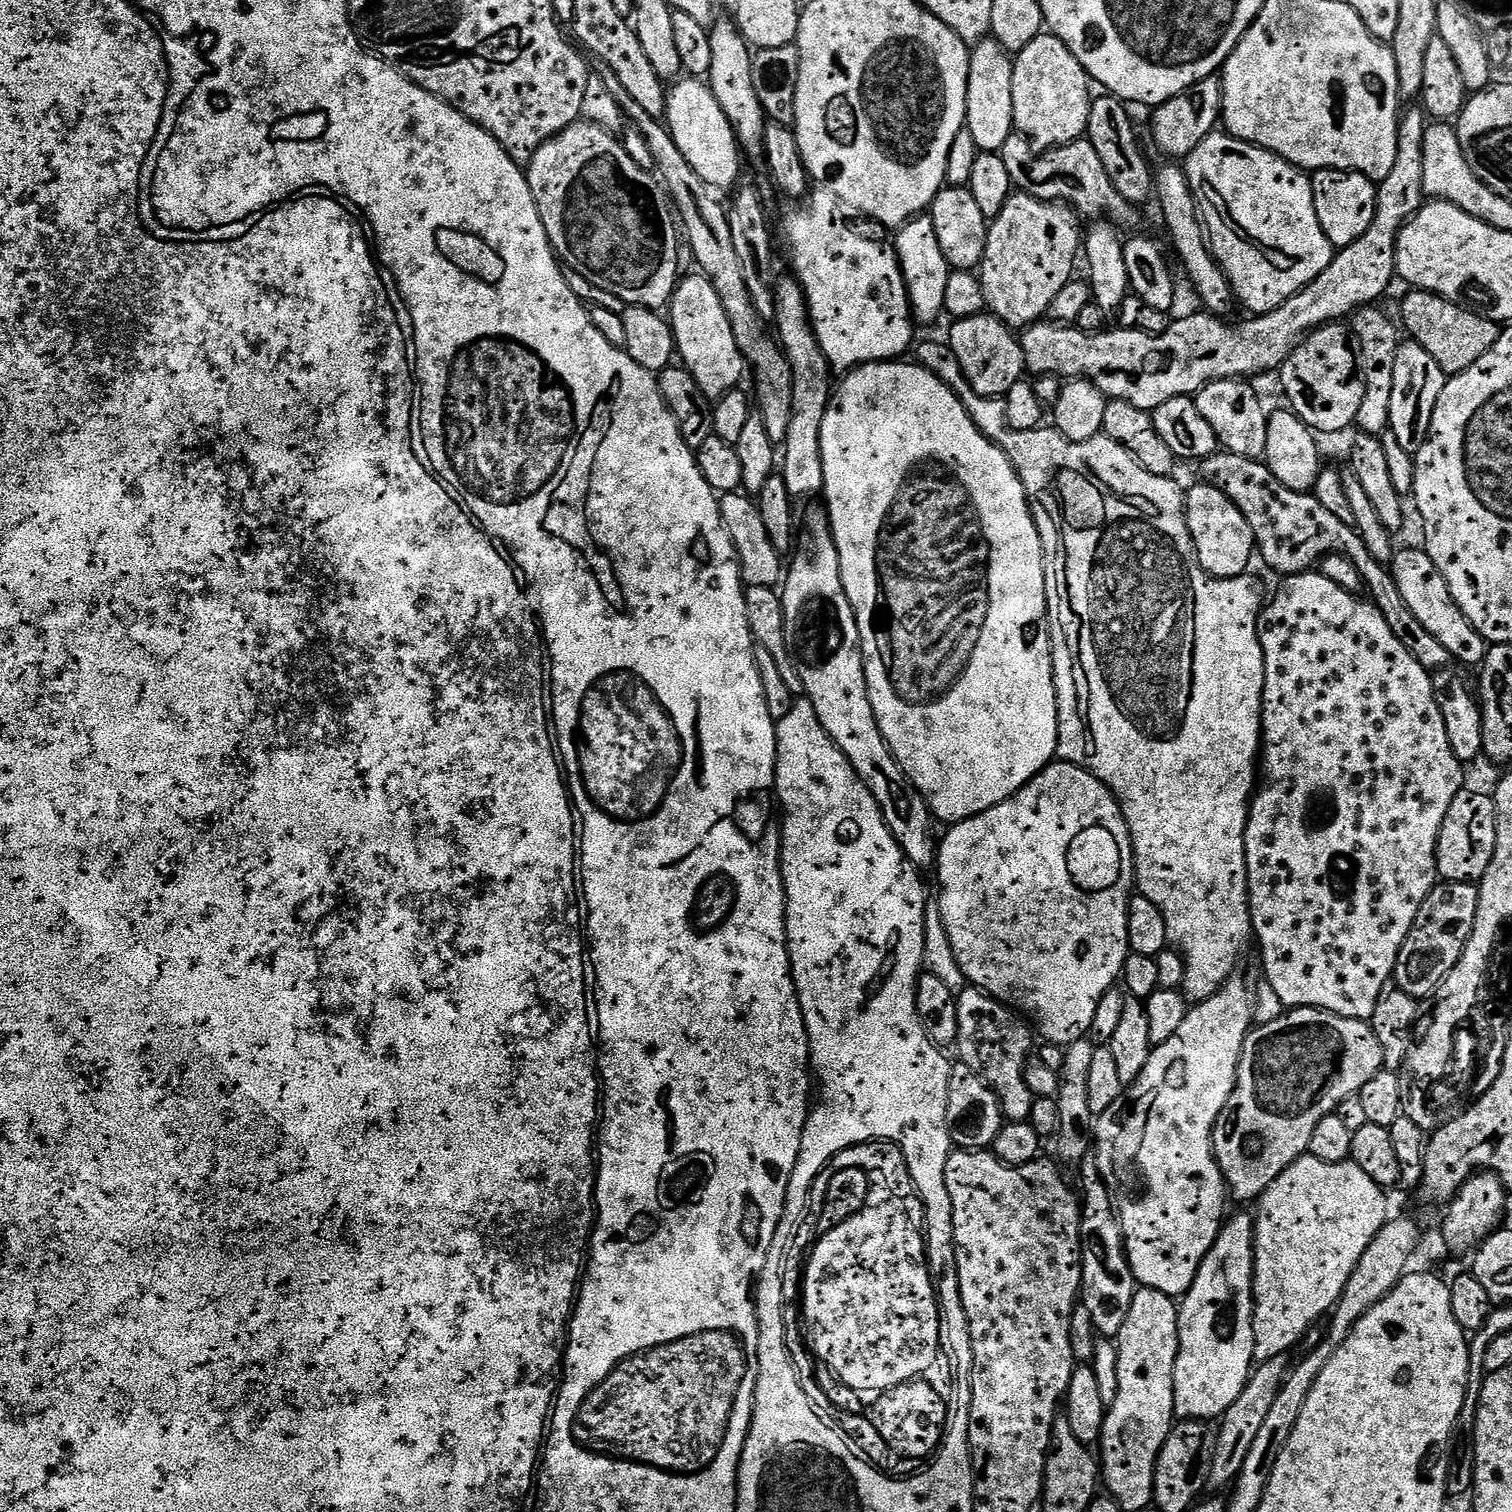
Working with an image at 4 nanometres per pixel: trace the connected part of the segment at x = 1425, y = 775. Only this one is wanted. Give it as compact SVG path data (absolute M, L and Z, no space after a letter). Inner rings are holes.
M1309 570L1297 576L1286 576L1279 582L1281 583L1280 589L1273 594L1269 604L1267 601L1261 607L1260 614L1256 617L1256 629L1264 655L1264 701L1260 715L1262 725L1262 783L1250 801L1246 838L1244 839L1246 842L1246 866L1248 867L1248 909L1252 915L1254 940L1257 945L1260 943L1260 956L1264 959L1263 979L1272 987L1272 992L1278 994L1280 1003L1285 1009L1321 1008L1323 1012L1333 1012L1342 1018L1371 1021L1374 1006L1378 1006L1378 994L1382 994L1382 990L1393 979L1398 962L1398 950L1402 950L1402 942L1406 942L1406 938L1414 926L1414 918L1418 918L1418 910L1422 906L1422 902L1426 902L1426 898L1438 883L1436 870L1438 834L1442 830L1442 822L1446 822L1446 810L1450 810L1450 802L1454 802L1454 798L1458 798L1458 794L1465 787L1464 772L1466 772L1466 768L1458 758L1454 758L1454 750L1450 750L1450 738L1446 738L1446 722L1442 722L1442 710L1438 710L1438 702L1434 702L1434 690L1432 689L1432 677L1429 669L1422 667L1418 658L1414 658L1414 654L1410 654L1410 650L1406 650L1406 646L1402 646L1402 642L1398 642L1394 630L1390 630L1390 622L1386 622L1386 618L1379 612L1375 604L1361 598L1355 592L1342 590L1342 586L1330 582L1330 578L1323 576L1319 570Z

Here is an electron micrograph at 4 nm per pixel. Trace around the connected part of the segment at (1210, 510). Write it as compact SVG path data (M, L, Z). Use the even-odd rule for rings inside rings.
M1196 482L1186 492L1186 519L1192 541L1196 547L1196 560L1211 576L1225 580L1243 576L1249 571L1248 563L1256 552L1256 539L1250 530L1250 522L1242 518L1238 506L1212 484Z

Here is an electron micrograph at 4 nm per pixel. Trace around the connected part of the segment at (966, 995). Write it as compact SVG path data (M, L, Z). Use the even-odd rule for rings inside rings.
M971 986L960 991L956 997L956 1005L958 1006L958 1038L954 1045L954 1052L960 1055L957 1056L959 1063L970 1066L970 1070L974 1070L974 1074L978 1074L978 1078L982 1078L982 1082L986 1082L986 1086L990 1086L990 1090L994 1090L1000 1103L1000 1109L1004 1111L1005 1121L1031 1121L1032 1107L1037 1097L1032 1095L1030 1086L1026 1086L1024 1077L1024 1064L1034 1052L1034 1046L1032 1048L1034 1032L1029 1021L1023 1015L1017 1014L1009 1008L1007 1004L1002 1004L993 996L988 996L980 988Z

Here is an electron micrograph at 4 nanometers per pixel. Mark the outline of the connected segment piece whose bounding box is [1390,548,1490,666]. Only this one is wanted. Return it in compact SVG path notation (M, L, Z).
M1400 548L1392 557L1390 571L1396 580L1398 591L1402 593L1402 599L1414 613L1414 618L1418 618L1418 622L1422 622L1422 626L1426 626L1426 630L1430 630L1430 634L1434 634L1434 638L1438 638L1438 642L1442 642L1442 646L1446 646L1449 657L1453 661L1461 660L1464 664L1483 665L1484 655L1488 652L1490 645L1482 638L1482 634L1478 634L1478 630L1474 630L1470 618L1466 618L1466 614L1462 614L1458 602L1454 602L1454 594L1450 594L1450 586L1446 586L1446 578L1442 578L1438 566L1434 566L1430 554L1424 549Z

